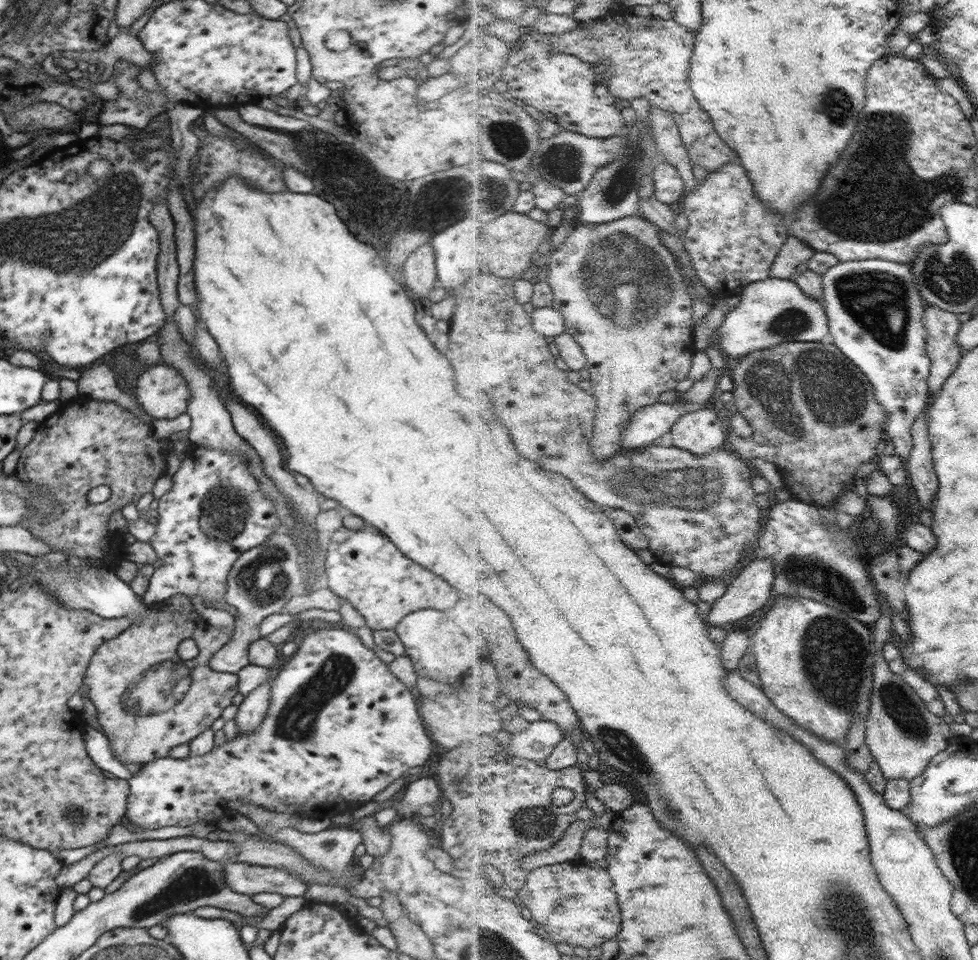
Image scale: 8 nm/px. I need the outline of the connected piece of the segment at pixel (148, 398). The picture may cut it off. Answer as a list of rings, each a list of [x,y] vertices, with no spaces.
[[[119,349],[116,352],[116,363],[118,378],[132,377],[134,379],[134,395],[139,401],[140,406],[153,418],[176,418],[180,414],[186,413],[188,401],[190,398],[190,388],[186,378],[182,377],[174,368],[164,363],[154,364],[141,370],[136,366],[133,358],[123,354]]]

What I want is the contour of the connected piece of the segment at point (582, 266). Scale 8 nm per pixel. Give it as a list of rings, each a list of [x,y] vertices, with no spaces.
[[[640,214],[605,225],[581,224],[576,222],[574,232],[567,238],[566,242],[552,254],[552,262],[550,262],[548,266],[549,281],[555,293],[553,306],[565,314],[568,327],[567,331],[572,333],[574,338],[577,338],[578,342],[581,342],[582,346],[585,348],[586,356],[589,358],[587,370],[592,375],[592,388],[593,392],[598,397],[599,404],[594,417],[593,447],[594,454],[597,455],[598,459],[602,459],[602,461],[612,459],[621,449],[622,444],[624,444],[624,436],[626,436],[626,426],[632,422],[634,414],[637,414],[640,410],[646,409],[648,406],[658,404],[658,402],[661,402],[661,396],[665,392],[678,388],[678,384],[680,384],[682,380],[691,377],[694,367],[694,357],[699,351],[699,349],[696,348],[696,338],[694,334],[696,322],[694,322],[694,296],[692,296],[692,292],[690,292],[691,281],[682,270],[677,256],[675,256],[672,250],[665,244],[663,234],[666,234],[666,231],[658,227],[656,223],[650,221],[645,215],[640,216]]]

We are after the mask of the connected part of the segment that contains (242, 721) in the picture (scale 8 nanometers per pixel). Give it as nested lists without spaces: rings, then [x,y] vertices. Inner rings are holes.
[[[275,664],[270,667],[270,677],[266,683],[260,684],[257,689],[252,690],[244,697],[244,701],[238,706],[236,714],[236,723],[238,728],[238,737],[246,737],[257,729],[266,719],[270,707],[270,690],[274,684],[274,678],[280,674],[280,666]]]

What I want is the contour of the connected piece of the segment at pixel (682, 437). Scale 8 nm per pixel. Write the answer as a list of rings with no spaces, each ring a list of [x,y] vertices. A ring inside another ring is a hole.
[[[708,404],[702,410],[696,410],[696,412],[690,412],[682,417],[677,425],[672,430],[674,444],[678,448],[690,450],[697,456],[708,456],[720,450],[725,445],[727,436],[730,430],[724,429],[724,423],[720,419],[720,413],[714,412],[711,404]]]

